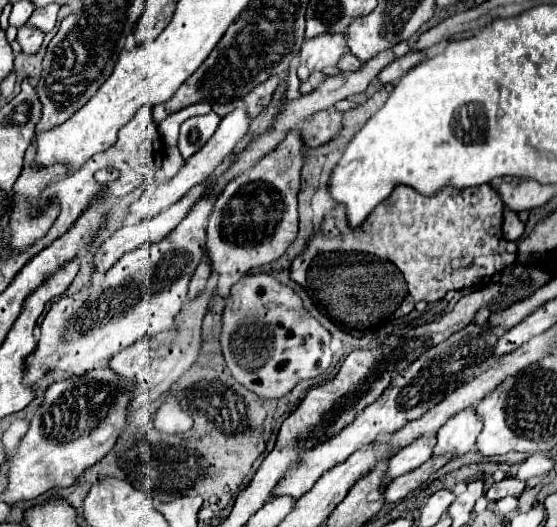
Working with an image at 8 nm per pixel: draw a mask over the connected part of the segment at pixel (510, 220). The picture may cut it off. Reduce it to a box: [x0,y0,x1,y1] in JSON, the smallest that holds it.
[504,208,524,240]

